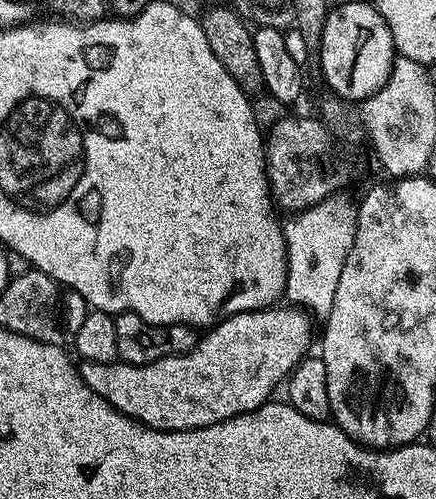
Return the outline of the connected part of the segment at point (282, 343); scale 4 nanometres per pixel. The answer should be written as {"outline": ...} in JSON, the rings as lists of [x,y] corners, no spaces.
{"outline":[[[267,308],[264,310],[249,310],[248,312],[240,312],[234,314],[231,318],[226,318],[217,326],[207,329],[205,333],[198,339],[197,346],[188,351],[186,354],[177,354],[171,358],[161,358],[147,366],[130,366],[127,362],[117,361],[109,362],[108,364],[100,364],[99,362],[83,361],[80,366],[80,375],[82,382],[92,388],[92,392],[96,396],[103,398],[111,410],[119,410],[122,414],[126,414],[135,422],[142,423],[143,426],[151,426],[154,430],[198,430],[201,426],[211,426],[212,424],[220,424],[229,418],[235,418],[237,414],[247,414],[252,412],[258,406],[264,405],[271,401],[274,389],[278,385],[285,383],[291,377],[292,371],[303,358],[307,357],[310,346],[310,322],[311,319],[307,317],[301,309],[286,308],[290,310],[278,310],[279,308]]]}

